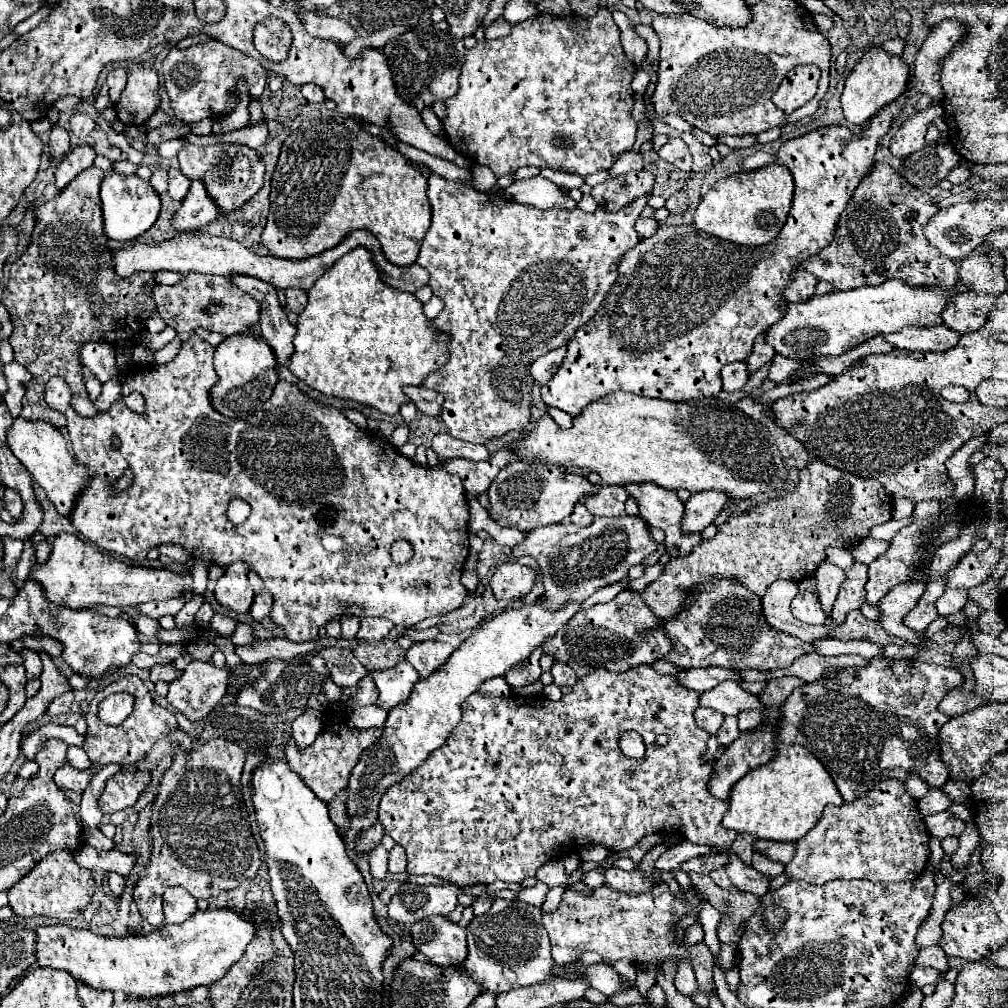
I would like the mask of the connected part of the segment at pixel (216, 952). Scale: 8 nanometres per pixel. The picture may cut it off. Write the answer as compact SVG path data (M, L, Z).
M199 910L183 924L167 924L161 930L149 932L145 936L131 934L127 938L105 938L89 930L77 930L61 924L37 926L35 932L37 932L35 956L41 968L67 970L77 982L91 986L95 990L111 990L111 992L121 990L125 992L125 996L139 996L139 998L167 996L197 986L211 986L213 982L221 980L237 960L241 960L247 944L255 936L253 922L245 918L241 912L231 912L231 910L207 910L207 912Z

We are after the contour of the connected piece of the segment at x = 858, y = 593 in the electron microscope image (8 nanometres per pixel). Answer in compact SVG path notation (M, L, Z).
M855 562L853 568L847 570L847 580L841 584L837 602L829 614L833 626L841 626L849 610L861 608L861 604L865 602L865 582L867 582L867 566Z

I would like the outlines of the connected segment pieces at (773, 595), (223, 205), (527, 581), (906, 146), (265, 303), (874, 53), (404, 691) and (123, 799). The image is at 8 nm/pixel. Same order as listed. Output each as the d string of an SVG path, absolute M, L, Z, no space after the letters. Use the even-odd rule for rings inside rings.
M773 582L771 584L767 594L761 598L761 608L763 608L763 616L767 624L777 632L791 634L809 644L821 638L829 638L831 630L827 630L825 626L807 626L793 618L789 604L795 594L797 594L797 582Z
M221 144L221 146L207 146L207 148L185 146L177 154L177 158L181 164L181 172L189 180L203 180L209 194L213 196L213 200L223 212L243 206L263 186L265 164L255 150L245 146L237 146L237 144Z
M517 562L499 566L491 578L491 588L497 600L521 600L535 584L537 572Z
M935 104L931 108L925 108L923 112L913 114L903 126L901 130L891 138L891 154L897 156L899 160L905 160L909 154L921 150L927 146L925 140L925 132L927 132L927 124L933 122L935 118L939 118L943 114L941 104Z
M233 276L231 280L249 296L259 300L261 338L271 346L279 370L293 354L293 338L297 334L297 328L289 324L287 312L277 300L277 290L263 280L253 280L253 276Z
M869 48L861 56L857 66L853 68L849 78L845 80L845 88L843 88L843 96L841 96L841 106L843 106L845 118L851 124L865 126L873 114L877 114L883 106L897 100L905 92L907 80L909 80L909 66L905 64L905 60L901 56L887 54L883 48Z
M405 660L387 670L373 670L371 676L379 690L379 698L375 706L383 710L391 710L397 704L403 704L405 700L409 700L413 686L419 682L417 670Z
M121 770L111 776L105 784L105 790L99 796L99 810L103 814L113 814L133 806L139 796L149 788L151 772L149 770Z

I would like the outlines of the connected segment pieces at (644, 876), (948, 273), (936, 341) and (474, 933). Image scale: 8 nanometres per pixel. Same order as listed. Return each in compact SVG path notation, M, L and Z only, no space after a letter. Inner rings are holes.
M655 846L653 850L649 850L633 872L625 872L619 868L607 868L605 884L615 890L633 892L633 894L641 894L641 892L649 890L655 882L659 882L659 880L651 878L651 874L655 872L653 864L655 864L657 856L661 856L661 852L665 852L665 850L667 850L665 846Z
M877 162L873 172L863 178L863 182L853 192L853 196L847 204L847 228L839 224L833 242L827 248L823 248L821 254L807 260L807 264L803 268L807 272L811 272L817 280L825 280L825 282L833 284L835 290L879 286L889 278L899 278L911 286L941 284L945 288L953 288L953 284L957 284L957 280L959 280L957 266L947 256L937 252L937 248L933 248L923 234L923 226L929 222L929 218L937 210L939 208L931 202L931 196L927 192L911 186L887 162Z
M943 324L931 328L903 328L903 330L883 335L885 340L895 348L909 352L945 352L951 350L959 336Z
M497 898L489 908L489 912L473 916L473 920L469 922L467 944L469 944L469 956L463 962L463 968L485 990L499 994L553 978L549 936L541 924L541 908L537 906L519 900L511 902Z

